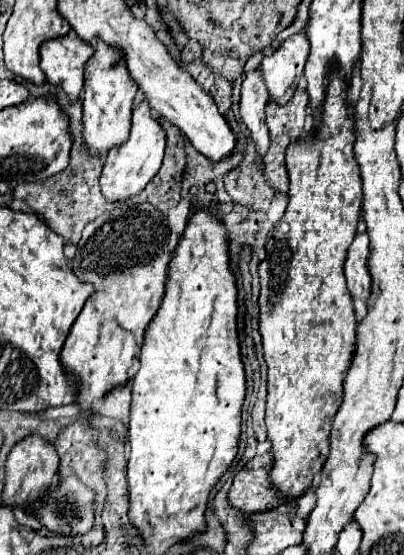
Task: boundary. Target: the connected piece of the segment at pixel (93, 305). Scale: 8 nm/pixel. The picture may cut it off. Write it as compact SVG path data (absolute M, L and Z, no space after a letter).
M165 121L165 131L167 149L161 179L153 179L139 195L99 215L95 231L91 231L91 251L79 251L73 259L73 273L95 287L61 351L63 367L81 383L77 405L87 413L85 419L91 417L89 407L95 399L103 397L113 385L127 383L127 371L141 349L145 329L165 293L167 265L171 261L167 209L181 199L181 179L187 165L181 131L169 121Z

